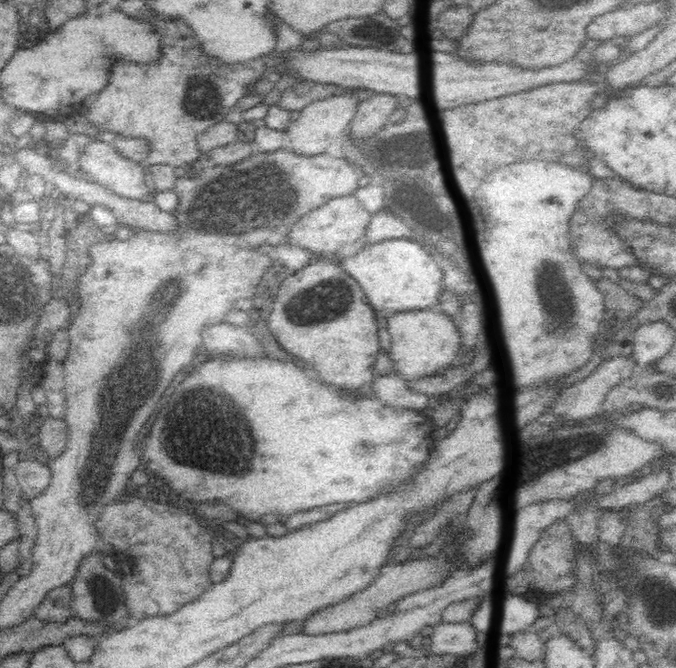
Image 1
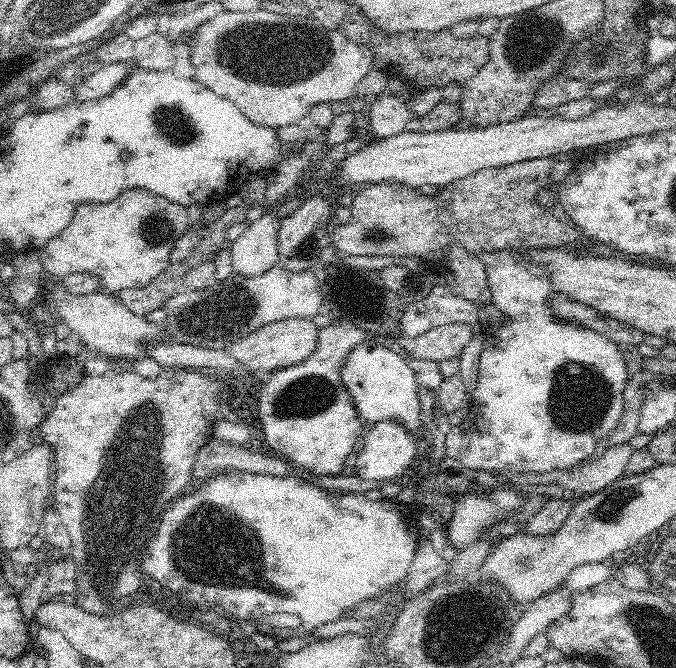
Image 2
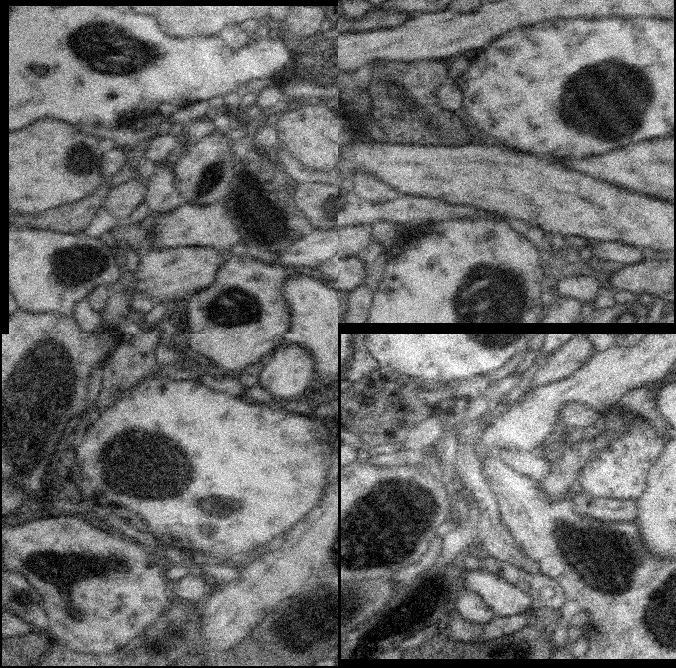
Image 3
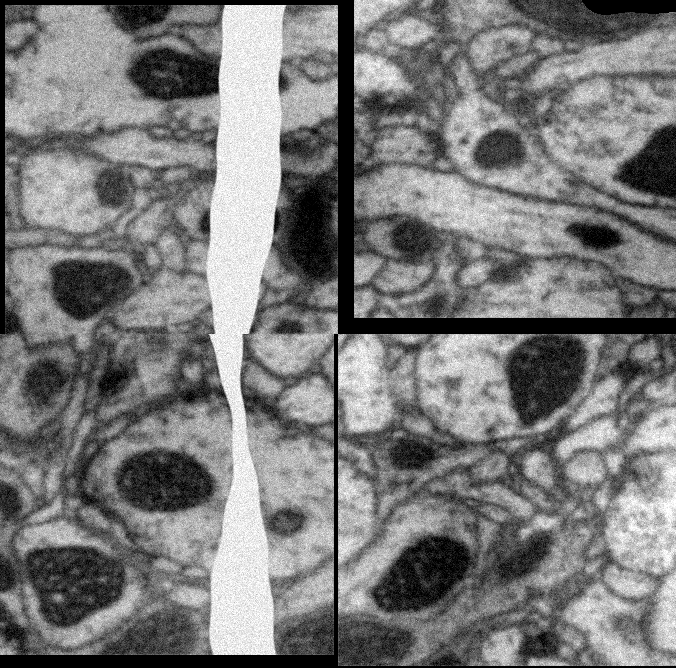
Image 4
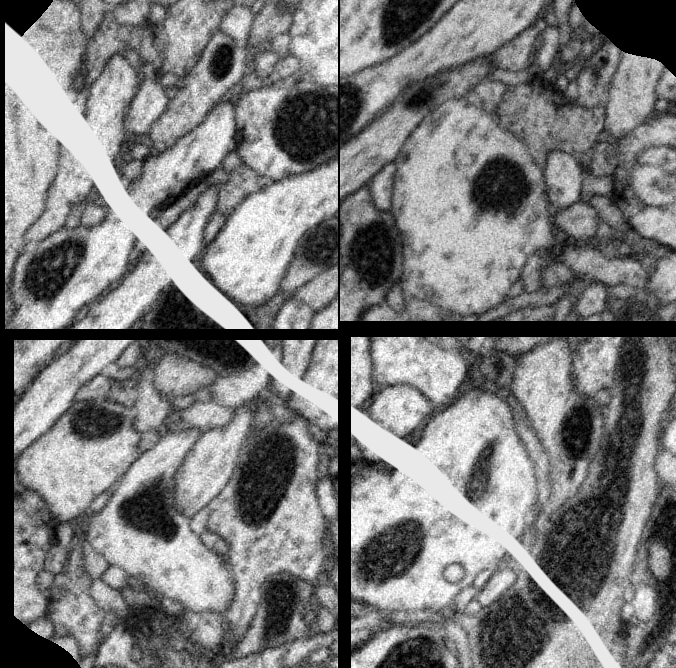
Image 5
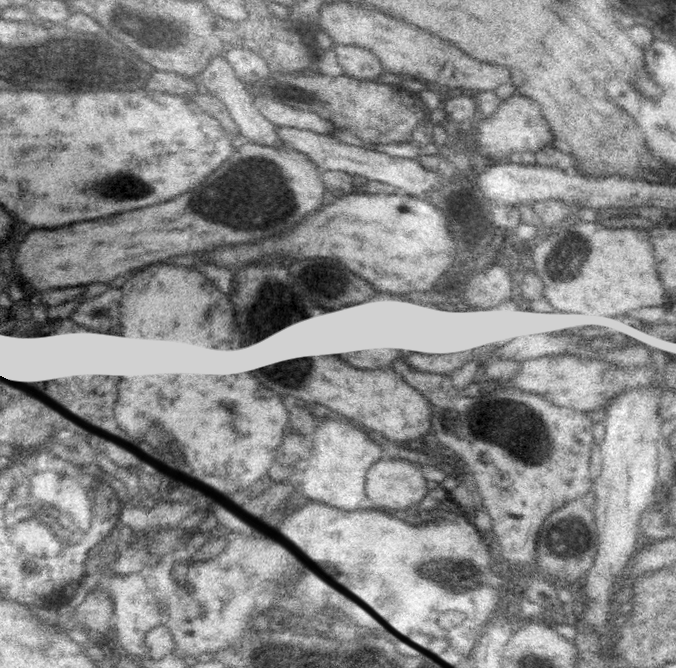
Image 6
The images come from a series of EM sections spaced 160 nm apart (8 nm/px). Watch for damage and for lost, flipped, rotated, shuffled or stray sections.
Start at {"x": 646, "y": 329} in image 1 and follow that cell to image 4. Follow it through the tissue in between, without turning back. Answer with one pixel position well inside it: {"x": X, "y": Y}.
{"x": 603, "y": 401}

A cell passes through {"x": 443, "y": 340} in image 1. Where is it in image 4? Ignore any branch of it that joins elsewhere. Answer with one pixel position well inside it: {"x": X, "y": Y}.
{"x": 310, "y": 401}

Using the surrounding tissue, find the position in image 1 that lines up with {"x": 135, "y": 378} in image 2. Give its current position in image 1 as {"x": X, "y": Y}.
{"x": 155, "y": 257}

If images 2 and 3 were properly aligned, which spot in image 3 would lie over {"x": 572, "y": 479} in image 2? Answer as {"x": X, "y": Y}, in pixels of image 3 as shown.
{"x": 489, "y": 378}

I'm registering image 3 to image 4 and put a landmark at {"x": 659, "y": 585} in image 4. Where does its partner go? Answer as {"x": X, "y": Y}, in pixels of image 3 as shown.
{"x": 622, "y": 514}

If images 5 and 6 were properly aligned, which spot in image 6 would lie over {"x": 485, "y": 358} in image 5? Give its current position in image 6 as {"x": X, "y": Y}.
{"x": 284, "y": 503}

